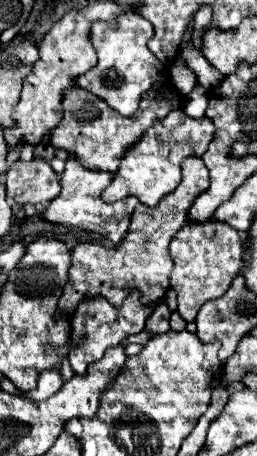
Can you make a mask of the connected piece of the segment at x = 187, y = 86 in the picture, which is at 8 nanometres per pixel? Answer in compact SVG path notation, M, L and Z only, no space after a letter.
M180 56L176 58L176 62L170 68L170 78L172 78L174 86L178 88L178 92L182 92L182 94L188 94L198 84L196 74L184 64L184 60Z

